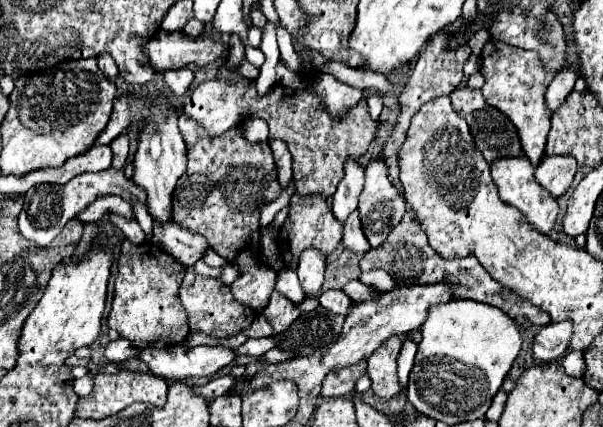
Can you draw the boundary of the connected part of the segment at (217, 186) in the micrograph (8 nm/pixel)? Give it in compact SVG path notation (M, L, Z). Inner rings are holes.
M185 113L179 115L179 131L187 143L189 163L173 193L173 219L183 229L205 235L215 253L239 265L241 275L229 286L230 291L235 301L259 313L269 305L277 281L277 273L261 261L259 247L259 207L281 193L271 147L267 141L247 143L237 127L211 139Z

